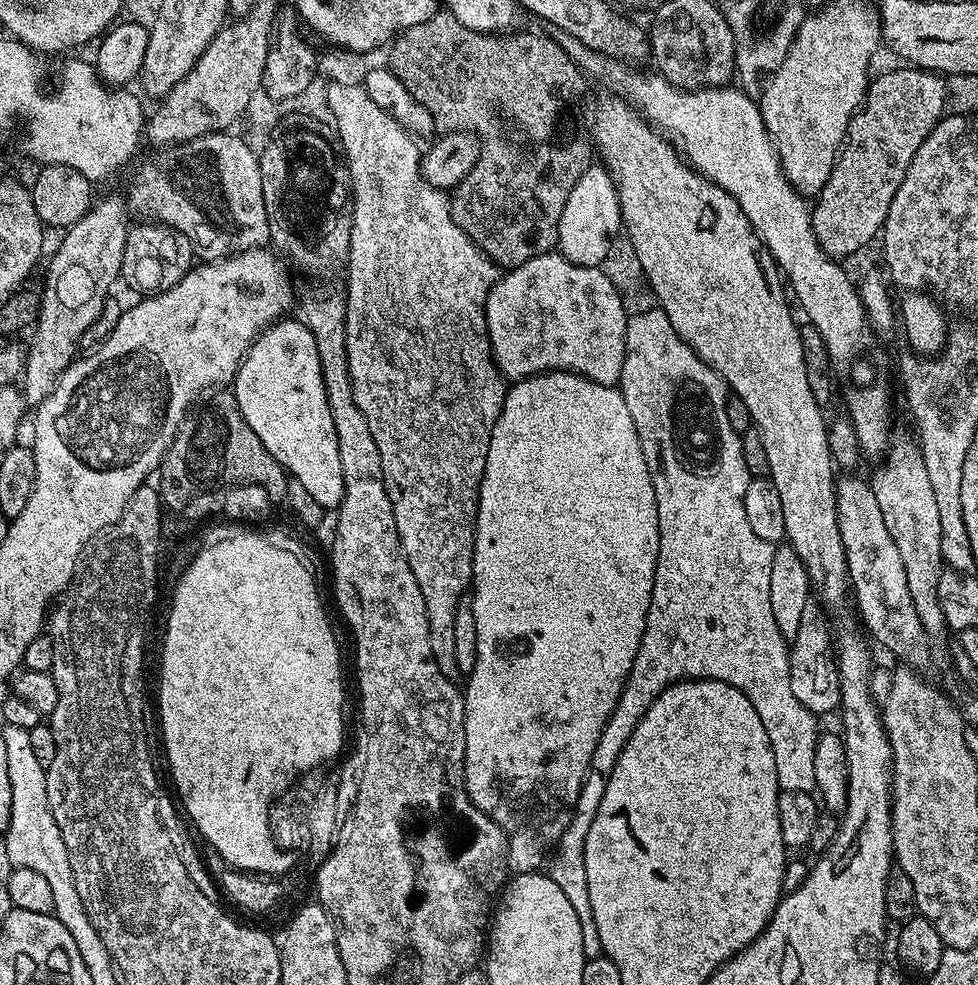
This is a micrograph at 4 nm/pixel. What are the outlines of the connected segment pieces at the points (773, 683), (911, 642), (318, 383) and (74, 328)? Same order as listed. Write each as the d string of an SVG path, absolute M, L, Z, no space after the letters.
M652 306L649 312L633 315L626 326L626 354L618 387L626 402L626 410L630 410L630 418L634 418L634 430L638 430L638 442L642 442L642 454L654 482L660 545L650 610L646 614L646 630L634 666L602 730L602 738L598 738L598 746L594 746L594 758L590 758L588 773L578 794L576 813L546 864L546 875L559 886L562 894L566 894L570 906L574 906L574 914L578 914L582 926L582 950L588 958L601 955L601 951L598 926L594 926L594 910L590 910L590 890L586 886L586 834L590 834L590 825L594 823L594 814L598 814L602 794L606 794L606 782L610 782L622 746L630 742L634 726L642 722L658 694L680 680L717 680L734 686L734 690L742 690L742 694L750 698L754 710L758 710L762 726L766 726L766 738L770 738L774 750L774 766L778 770L781 792L816 792L814 746L821 733L821 729L816 728L817 713L802 706L790 687L790 644L784 639L782 630L778 630L774 610L770 607L770 568L774 566L776 548L758 538L746 519L744 499L750 477L746 458L742 458L742 436L734 432L726 416L730 395L728 385L676 333L667 314L660 307Z
M856 474L841 475L836 481L836 509L838 534L842 534L850 592L854 597L854 608L857 608L855 611L873 641L876 639L905 665L923 669L923 664L928 660L930 638L910 599L906 569L902 566L898 546L894 546L890 530L886 530L886 522L882 519L882 510L878 507L878 498L874 498L871 483L852 475Z
M281 318L275 324L265 330L265 332L252 344L252 348L248 351L244 361L240 364L240 369L236 372L234 381L234 391L236 401L242 410L242 418L246 418L246 422L250 422L250 430L254 430L254 434L258 434L258 438L262 438L262 446L266 446L266 450L270 450L270 454L274 454L274 458L284 467L284 471L289 477L298 482L302 482L302 486L306 486L306 490L310 490L310 495L314 497L314 502L318 502L325 510L339 509L340 499L344 497L344 483L342 482L342 462L338 458L338 434L334 430L334 418L330 418L330 406L326 398L326 386L322 382L322 366L318 362L318 346L314 346L314 334L310 334L310 330L306 330L306 326L300 323L299 319Z
M121 195L112 196L101 203L95 203L83 218L63 233L64 238L50 260L48 282L40 296L39 318L33 331L34 344L27 349L22 375L22 391L27 405L35 408L53 392L57 379L77 357L82 334L97 320L98 314L107 304L112 286L121 277L122 257L130 227L128 216L130 217L130 210L127 201Z

